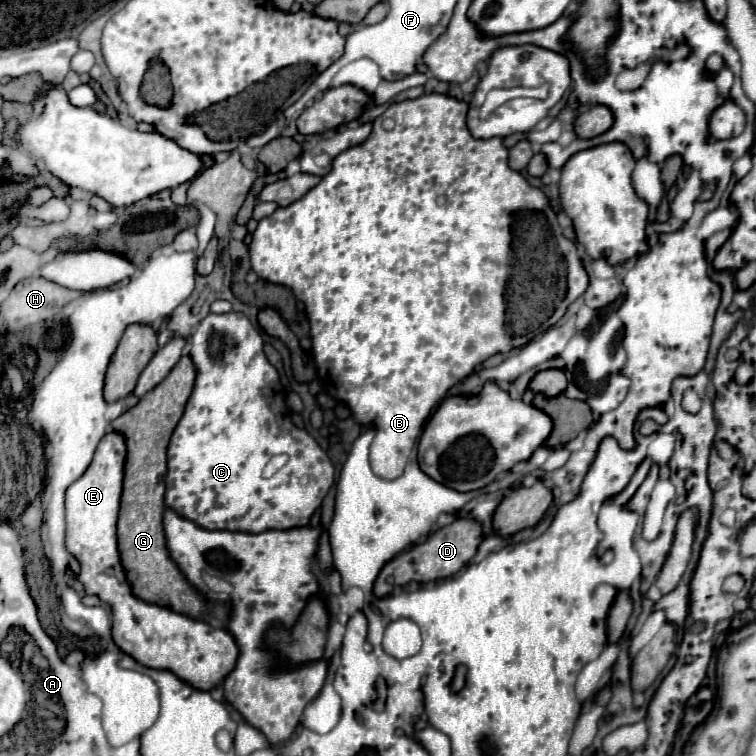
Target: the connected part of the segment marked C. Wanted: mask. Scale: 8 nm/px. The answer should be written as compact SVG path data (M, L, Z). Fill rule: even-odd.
M230 311L230 313L222 313L222 315L216 315L216 313L210 313L204 321L200 321L200 325L196 327L194 335L192 335L192 359L196 363L196 369L198 369L198 377L196 377L196 385L194 385L194 391L186 403L186 411L172 435L172 441L170 441L170 447L168 447L168 473L166 473L166 505L170 509L174 509L178 515L198 523L200 527L204 529L228 529L228 531L248 531L248 533L260 533L260 531L266 531L266 529L292 529L292 527L300 527L300 525L308 525L310 517L314 515L314 511L320 507L322 499L326 497L328 489L332 487L334 483L334 467L328 459L328 455L318 447L318 443L304 431L304 429L298 429L292 421L290 421L290 413L288 413L288 407L286 407L286 401L284 401L284 391L282 391L282 385L280 385L280 379L278 379L278 373L276 369L268 363L264 351L262 351L262 337L260 333L252 327L250 319L244 315L244 313L236 313L236 311ZM274 455L288 455L288 463L278 469L270 479L262 479L262 469L264 465L268 463L270 457Z

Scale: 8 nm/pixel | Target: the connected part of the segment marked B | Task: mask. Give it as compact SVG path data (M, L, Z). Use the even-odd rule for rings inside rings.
M430 93L430 95L420 95L416 99L406 99L406 101L400 101L400 103L392 103L376 121L374 121L374 129L370 133L370 137L366 141L362 141L360 145L354 145L352 149L346 149L344 153L340 153L336 159L334 159L334 165L330 169L328 175L322 177L322 181L310 189L302 199L294 201L292 205L288 207L280 207L276 209L270 217L264 217L260 223L258 223L258 229L254 231L252 235L252 243L250 243L250 263L252 263L252 269L258 273L260 279L264 281L270 281L270 283L280 283L280 285L286 285L294 291L294 295L306 305L306 315L308 315L308 323L310 323L310 339L312 339L312 353L314 353L314 361L316 361L316 369L318 369L318 377L322 381L322 387L326 389L328 395L332 395L334 399L338 401L344 401L352 415L354 415L354 421L360 423L360 425L374 425L376 429L376 437L372 441L372 449L370 449L370 465L372 465L372 471L378 475L378 477L384 477L384 479L396 479L400 477L400 473L404 471L406 467L406 461L426 425L426 419L430 417L432 409L436 407L436 403L448 393L450 387L454 387L458 381L462 381L466 375L470 375L474 371L476 365L484 363L488 357L496 355L497 353L505 353L512 351L514 348L522 347L526 345L533 336L531 334L524 335L522 337L514 337L509 335L505 331L505 320L506 320L506 303L504 300L505 285L510 276L510 223L512 223L512 211L520 211L520 209L544 209L548 205L548 199L546 195L538 189L538 187L532 187L518 171L510 169L506 163L508 163L508 149L502 145L502 139L500 137L490 137L490 139L474 139L470 133L468 133L468 127L466 127L466 111L468 111L468 103L466 101L458 101L454 97L448 97L448 95L440 95L440 93ZM384 119L394 119L394 127L392 129L384 129L382 127L382 121Z

